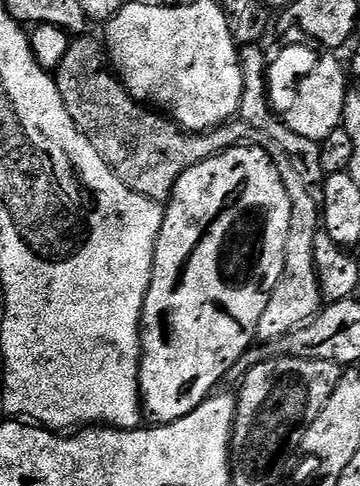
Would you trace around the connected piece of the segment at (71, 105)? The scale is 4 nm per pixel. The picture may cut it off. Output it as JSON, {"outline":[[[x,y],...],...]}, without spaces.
{"outline":[[[81,35],[69,43],[66,58],[62,58],[54,70],[54,79],[77,130],[90,142],[90,146],[94,146],[94,150],[98,150],[110,170],[114,170],[117,178],[130,190],[151,200],[166,202],[172,197],[174,186],[183,172],[206,158],[214,158],[225,148],[251,146],[270,154],[282,177],[282,186],[286,186],[286,194],[290,194],[292,213],[282,278],[278,278],[278,286],[274,286],[270,302],[266,302],[266,310],[262,310],[262,318],[258,318],[256,340],[261,345],[272,344],[295,328],[309,324],[322,311],[314,250],[314,238],[322,230],[322,208],[310,190],[306,190],[302,178],[298,178],[294,165],[278,147],[278,142],[266,138],[262,130],[254,130],[254,126],[243,122],[222,124],[210,132],[185,132],[171,118],[135,100],[110,71],[101,41],[91,40],[89,36]]]}

